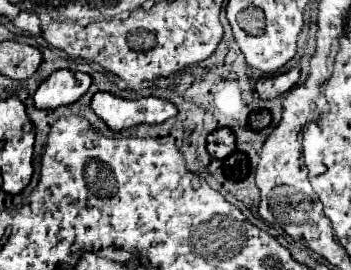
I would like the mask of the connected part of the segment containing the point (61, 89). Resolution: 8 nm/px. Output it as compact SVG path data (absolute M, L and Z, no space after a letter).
M60 69L48 75L34 93L36 109L56 109L76 103L90 87L92 79L86 73Z

